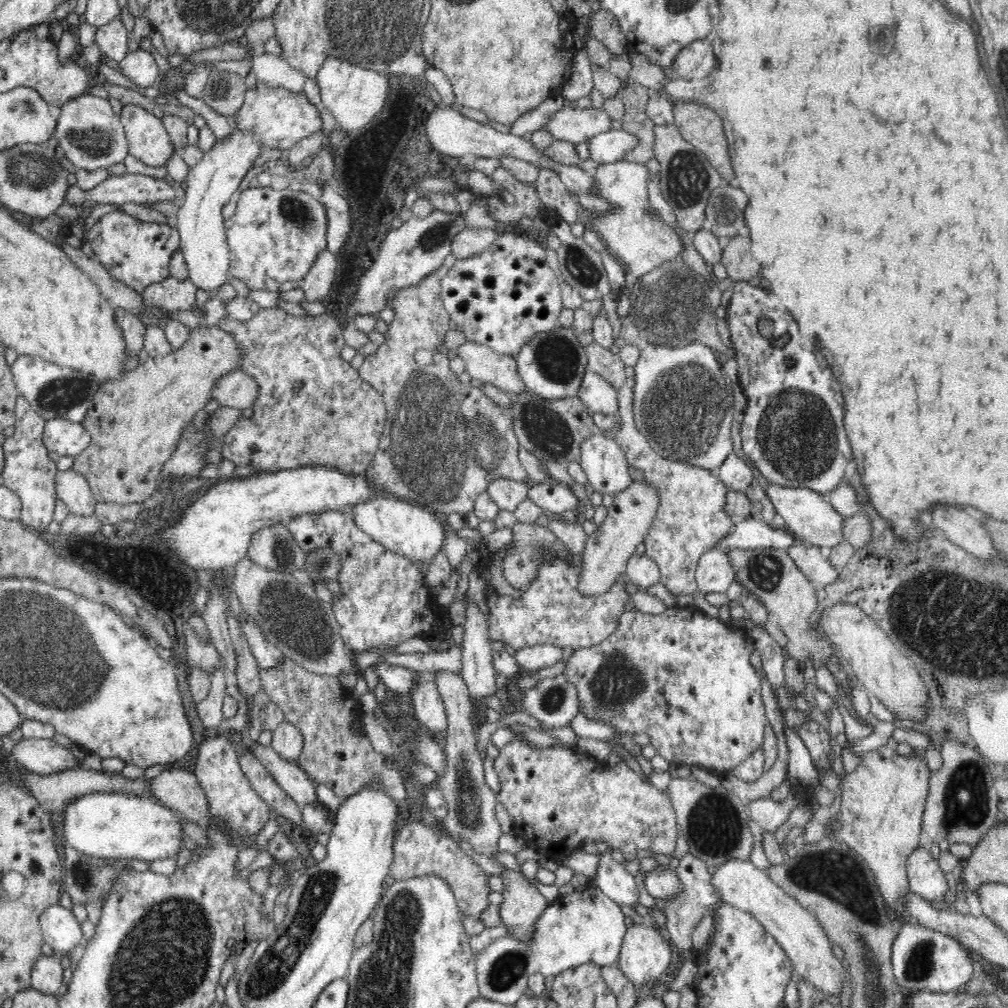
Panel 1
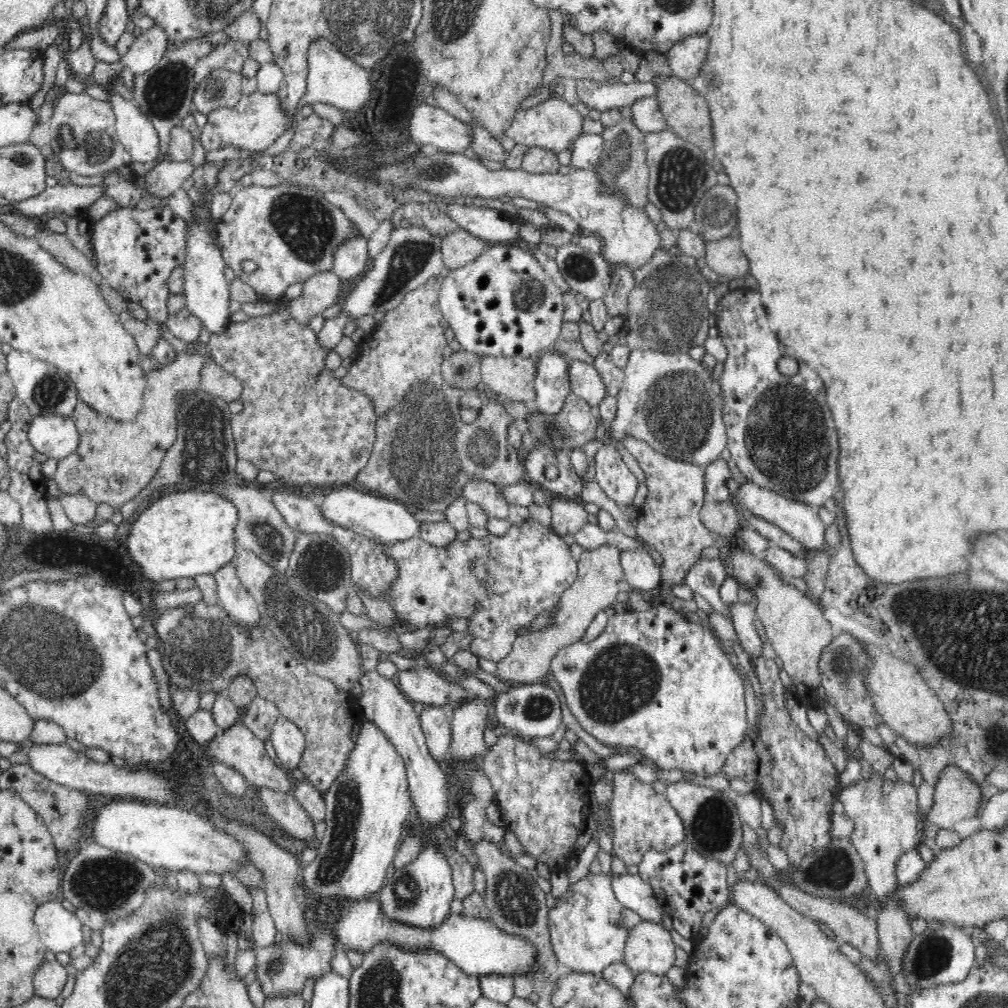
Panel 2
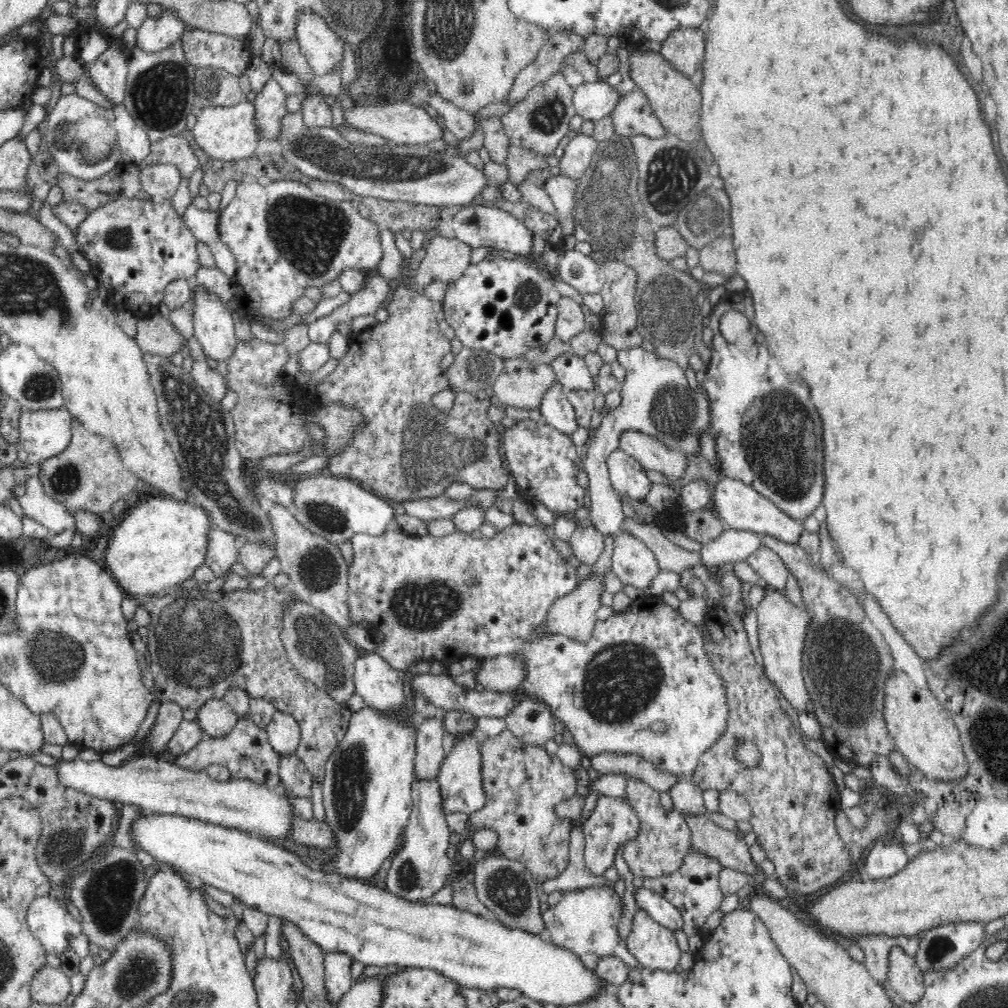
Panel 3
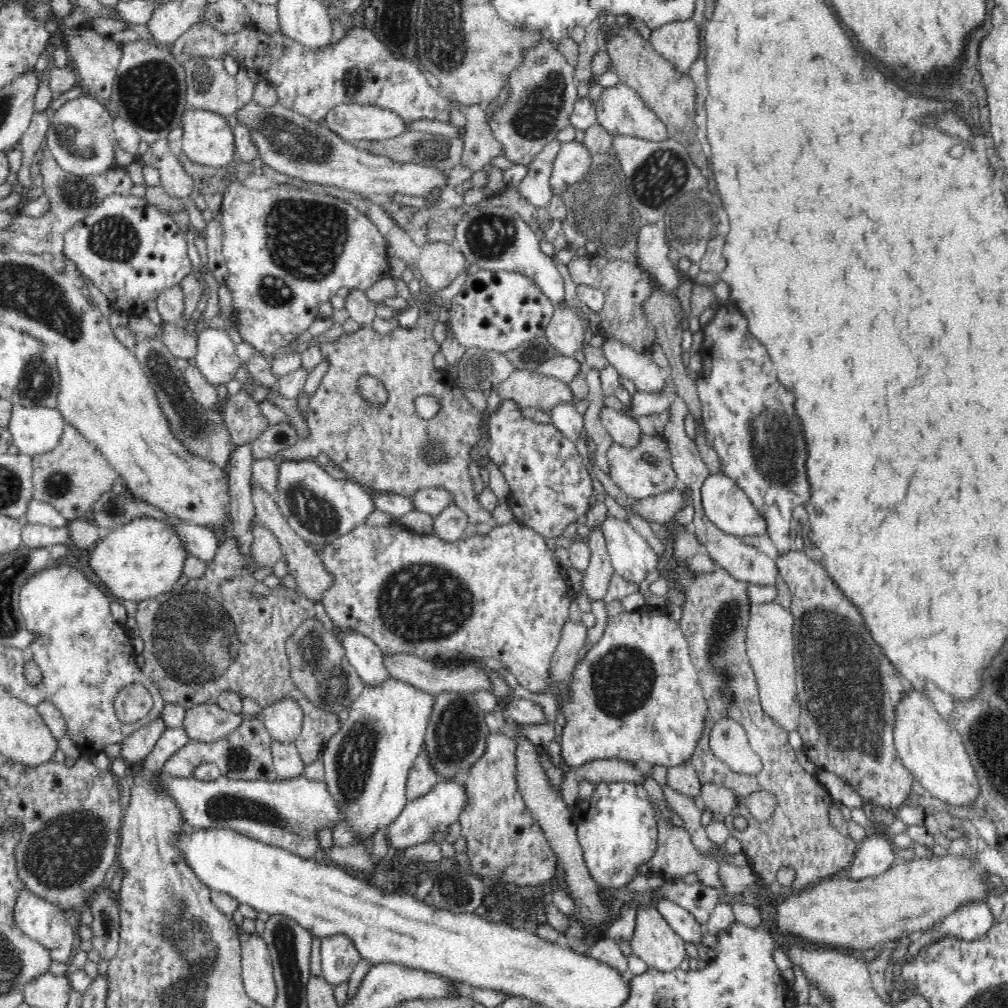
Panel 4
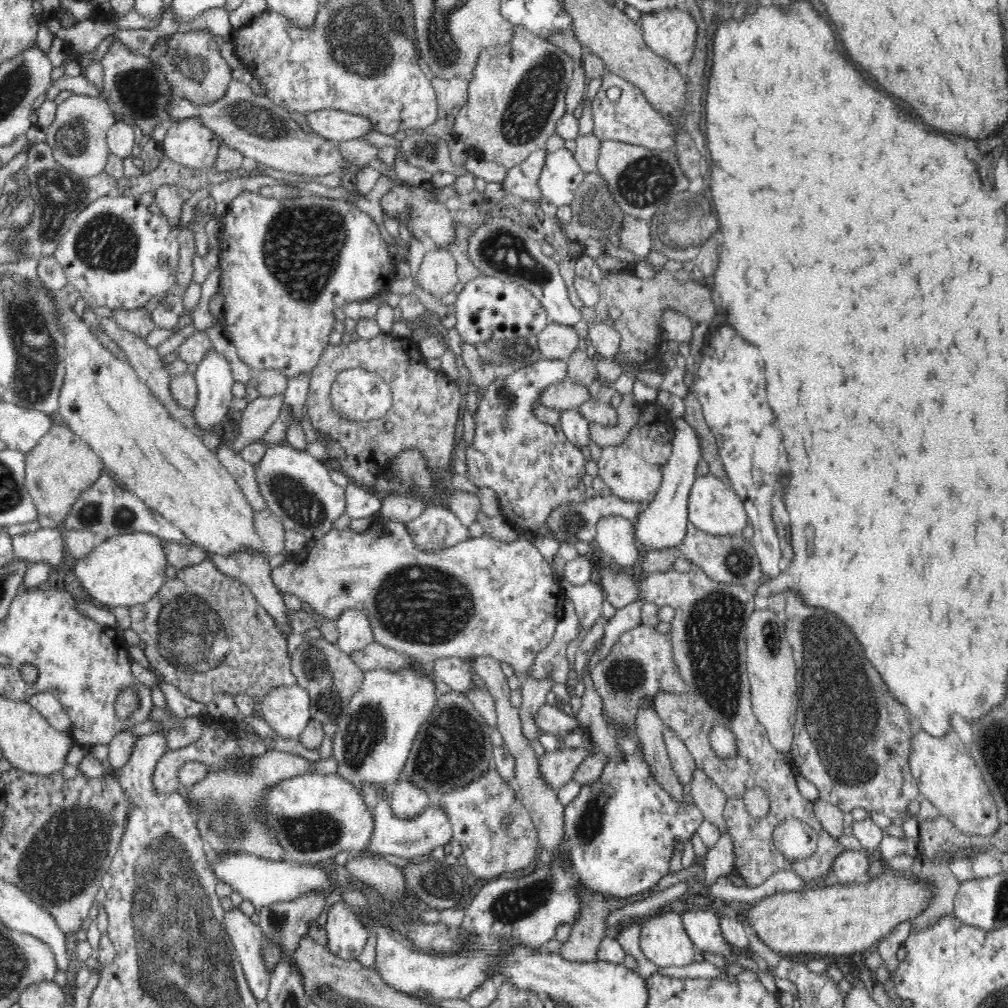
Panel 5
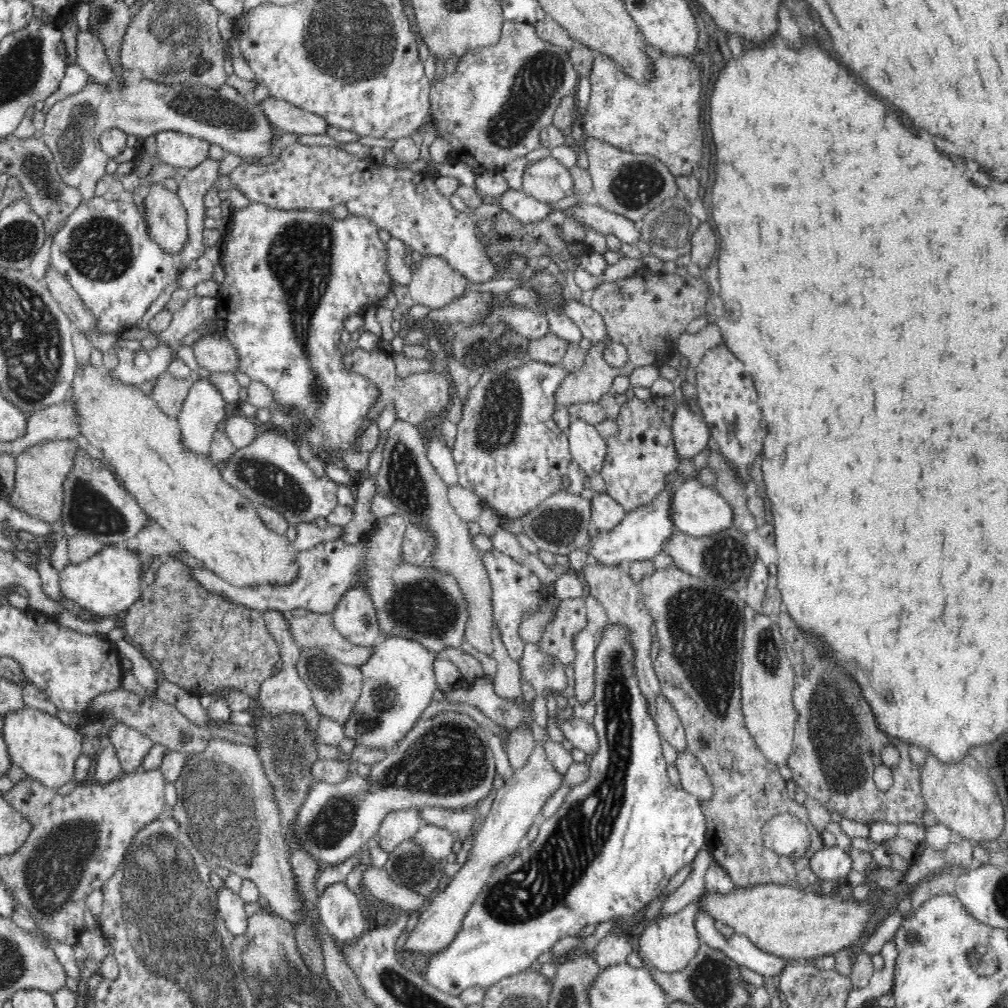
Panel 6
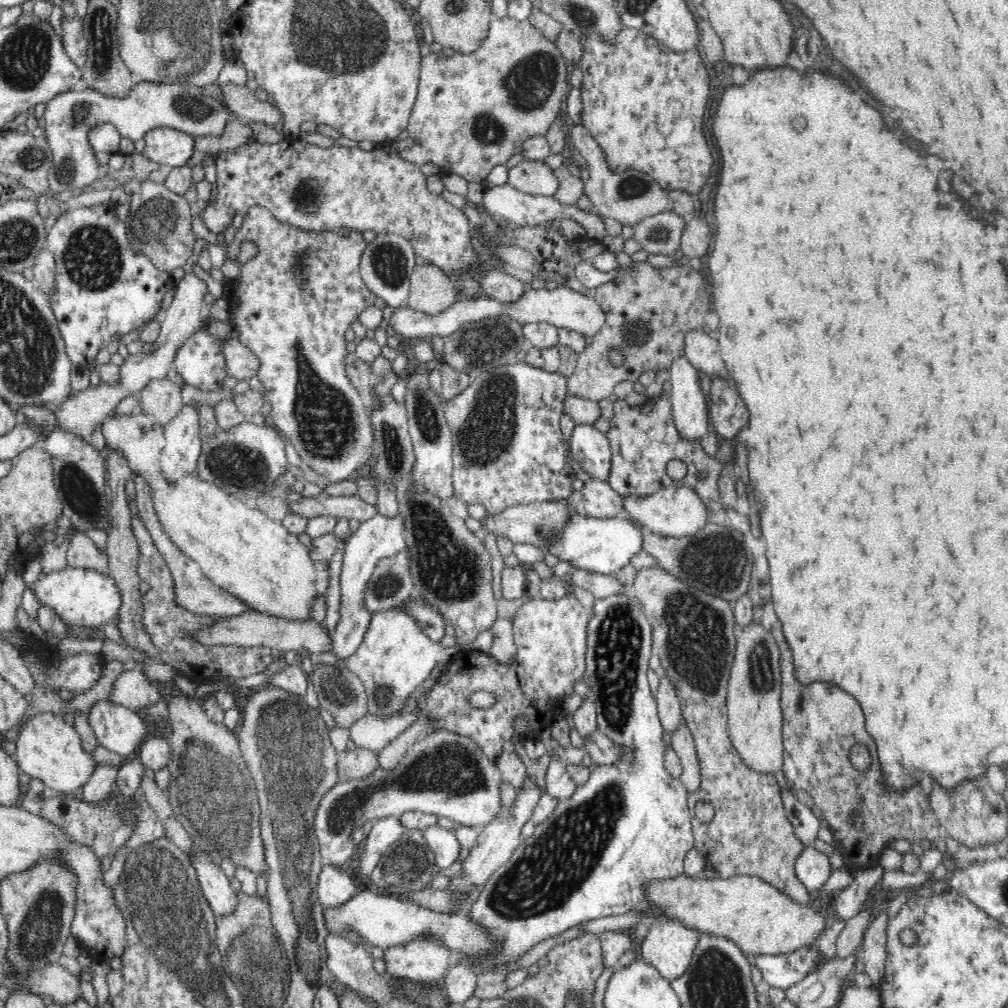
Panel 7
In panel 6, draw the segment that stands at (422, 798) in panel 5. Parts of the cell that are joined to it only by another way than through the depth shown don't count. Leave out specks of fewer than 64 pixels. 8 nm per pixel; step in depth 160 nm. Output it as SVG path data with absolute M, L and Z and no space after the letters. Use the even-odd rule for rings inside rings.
M418 807L389 812L378 828L378 844L391 853L401 842L411 840L421 826Z

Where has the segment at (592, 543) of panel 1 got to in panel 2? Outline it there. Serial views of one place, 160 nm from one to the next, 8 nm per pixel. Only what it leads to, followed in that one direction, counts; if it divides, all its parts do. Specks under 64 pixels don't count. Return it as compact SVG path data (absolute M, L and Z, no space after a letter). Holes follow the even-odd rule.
M606 543L592 550L585 550L581 554L580 560L577 562L576 581L561 595L560 601L556 604L556 606L559 606L559 610L551 626L548 629L536 630L536 632L528 629L526 634L521 634L520 637L515 639L510 655L497 663L496 674L499 680L514 686L544 682L550 668L550 662L554 659L557 652L574 642L582 640L586 629L588 629L588 626L590 626L596 615L602 610L604 611L605 608L610 607L614 601L617 601L619 592L625 591L626 593L630 593L633 590L626 581L622 565L620 565L620 552L621 550L616 548L616 546Z

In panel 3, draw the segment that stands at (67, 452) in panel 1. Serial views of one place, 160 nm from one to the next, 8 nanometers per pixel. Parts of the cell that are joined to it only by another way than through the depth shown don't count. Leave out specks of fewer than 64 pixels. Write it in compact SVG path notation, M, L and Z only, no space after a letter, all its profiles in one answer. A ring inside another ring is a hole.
M65 407L32 411L22 408L18 430L18 447L27 453L27 460L16 461L19 466L37 464L64 452L71 441L71 416Z

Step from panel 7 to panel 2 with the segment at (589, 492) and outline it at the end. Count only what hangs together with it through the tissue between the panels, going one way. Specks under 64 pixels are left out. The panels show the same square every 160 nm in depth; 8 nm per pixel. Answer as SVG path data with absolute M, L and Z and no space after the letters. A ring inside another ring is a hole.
M645 549L622 550L619 561L632 589L649 591L652 596L656 594L661 584L660 570Z

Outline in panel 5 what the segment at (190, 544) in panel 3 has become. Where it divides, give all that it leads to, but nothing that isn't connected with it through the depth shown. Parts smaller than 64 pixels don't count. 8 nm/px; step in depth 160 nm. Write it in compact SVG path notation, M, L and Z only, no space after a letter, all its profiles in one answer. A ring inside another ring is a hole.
M131 532L99 540L84 557L77 559L74 574L82 588L86 589L98 605L132 607L152 601L167 582L168 557L161 538L144 533Z

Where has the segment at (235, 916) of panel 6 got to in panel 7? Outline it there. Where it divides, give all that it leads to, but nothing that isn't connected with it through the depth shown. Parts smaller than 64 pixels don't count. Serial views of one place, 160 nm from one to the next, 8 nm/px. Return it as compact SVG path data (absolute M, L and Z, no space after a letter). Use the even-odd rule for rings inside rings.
M207 852L188 856L193 872L196 872L198 885L208 901L214 916L228 916L236 910L236 893L230 887L230 879L224 875L220 865L213 864Z

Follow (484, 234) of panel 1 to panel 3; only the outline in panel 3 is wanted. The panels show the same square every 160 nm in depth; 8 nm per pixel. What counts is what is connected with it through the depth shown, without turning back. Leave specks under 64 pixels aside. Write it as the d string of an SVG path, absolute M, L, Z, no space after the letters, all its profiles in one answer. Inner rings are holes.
M429 236L425 247L426 254L412 283L414 287L424 288L436 280L448 284L460 278L470 266L473 249L456 238Z

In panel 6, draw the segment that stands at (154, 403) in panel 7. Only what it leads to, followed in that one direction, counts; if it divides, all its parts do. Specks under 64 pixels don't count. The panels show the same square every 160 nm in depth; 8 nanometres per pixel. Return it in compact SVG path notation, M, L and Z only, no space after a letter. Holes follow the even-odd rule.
M166 372L157 378L156 386L150 396L156 401L162 412L171 417L178 417L192 386L193 383L188 378L178 380Z

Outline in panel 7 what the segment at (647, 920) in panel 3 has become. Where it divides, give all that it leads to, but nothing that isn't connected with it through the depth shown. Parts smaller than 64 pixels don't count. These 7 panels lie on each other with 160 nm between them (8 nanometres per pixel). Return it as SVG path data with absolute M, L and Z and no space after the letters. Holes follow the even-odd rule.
M662 916L649 925L648 934L641 942L639 959L650 963L664 978L674 982L690 967L700 932Z

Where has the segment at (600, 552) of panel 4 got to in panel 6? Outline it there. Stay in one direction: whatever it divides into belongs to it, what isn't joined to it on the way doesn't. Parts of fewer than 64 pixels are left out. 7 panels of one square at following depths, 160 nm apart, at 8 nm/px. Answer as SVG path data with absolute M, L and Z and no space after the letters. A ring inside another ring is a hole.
M588 628L579 630L580 634L574 636L574 688L573 703L584 703L593 698L595 691L595 651L596 640L594 632Z

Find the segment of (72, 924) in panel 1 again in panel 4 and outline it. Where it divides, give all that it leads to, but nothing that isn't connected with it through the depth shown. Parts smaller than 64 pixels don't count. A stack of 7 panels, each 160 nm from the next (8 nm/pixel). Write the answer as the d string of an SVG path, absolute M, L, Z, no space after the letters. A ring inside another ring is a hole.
M26 888L20 890L16 906L14 906L14 921L16 921L18 928L27 937L45 946L49 950L52 960L68 963L68 958L72 956L72 946L74 946L72 943L74 942L74 931L72 931L72 926L70 926L64 914L64 910L56 904L31 893Z

